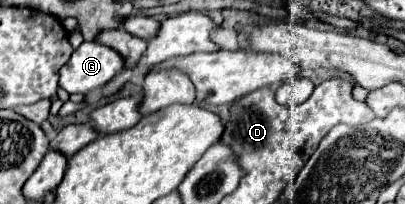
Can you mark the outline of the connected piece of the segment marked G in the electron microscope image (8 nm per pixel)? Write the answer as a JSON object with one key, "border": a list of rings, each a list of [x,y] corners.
{"border":[[[83,41],[73,51],[71,59],[59,69],[59,87],[67,93],[87,95],[109,83],[121,67],[123,59],[117,51],[99,41]]]}

